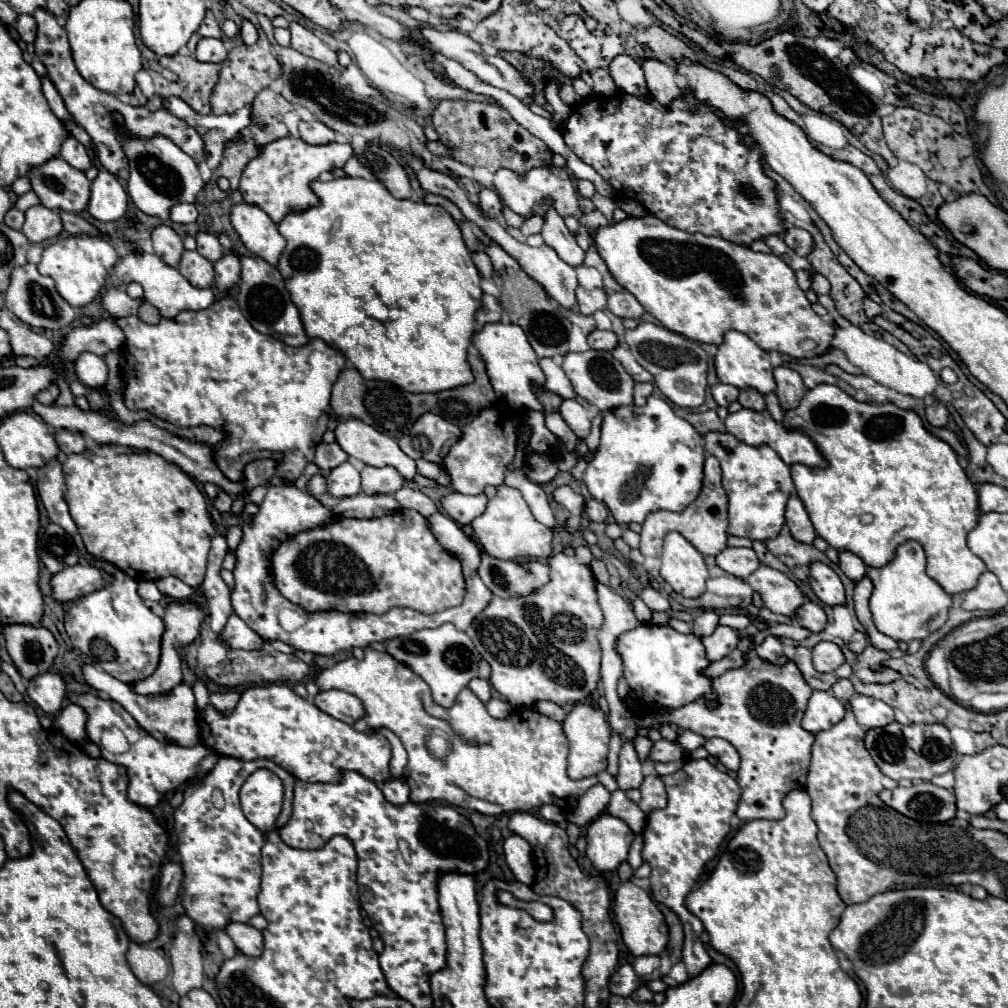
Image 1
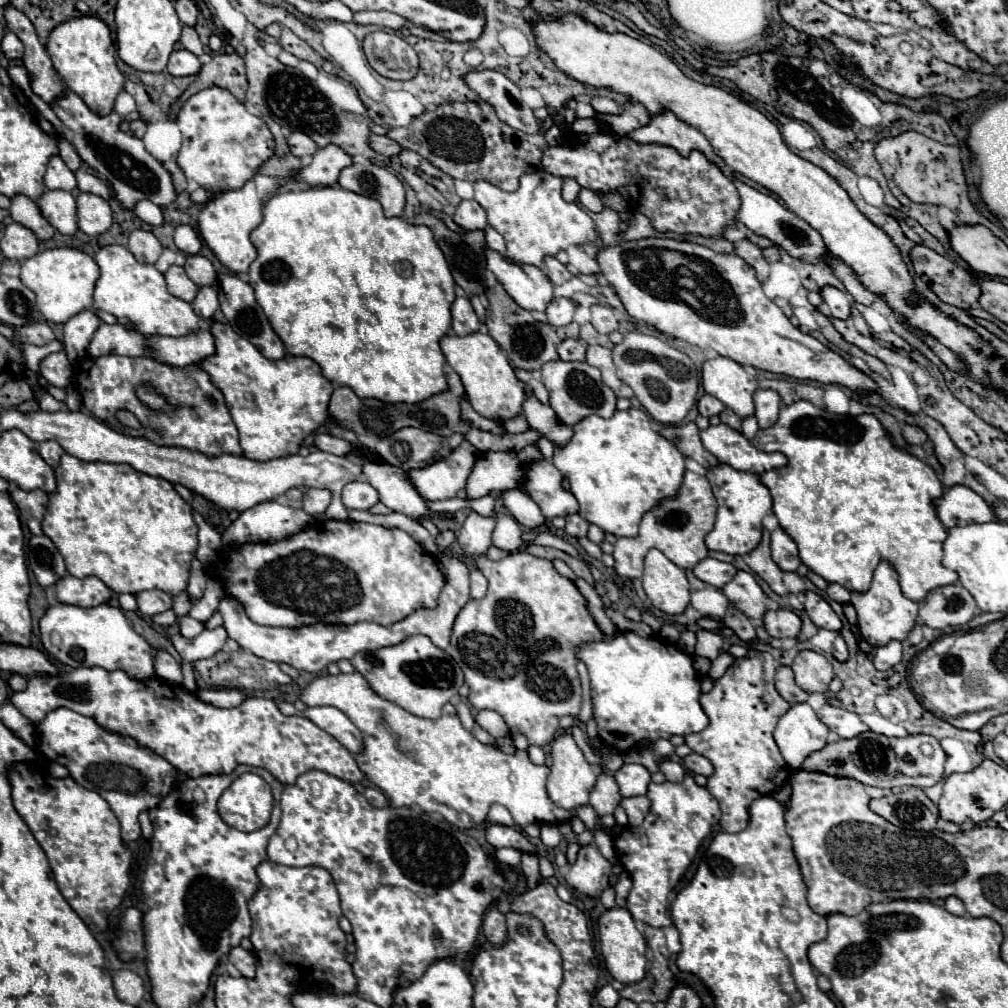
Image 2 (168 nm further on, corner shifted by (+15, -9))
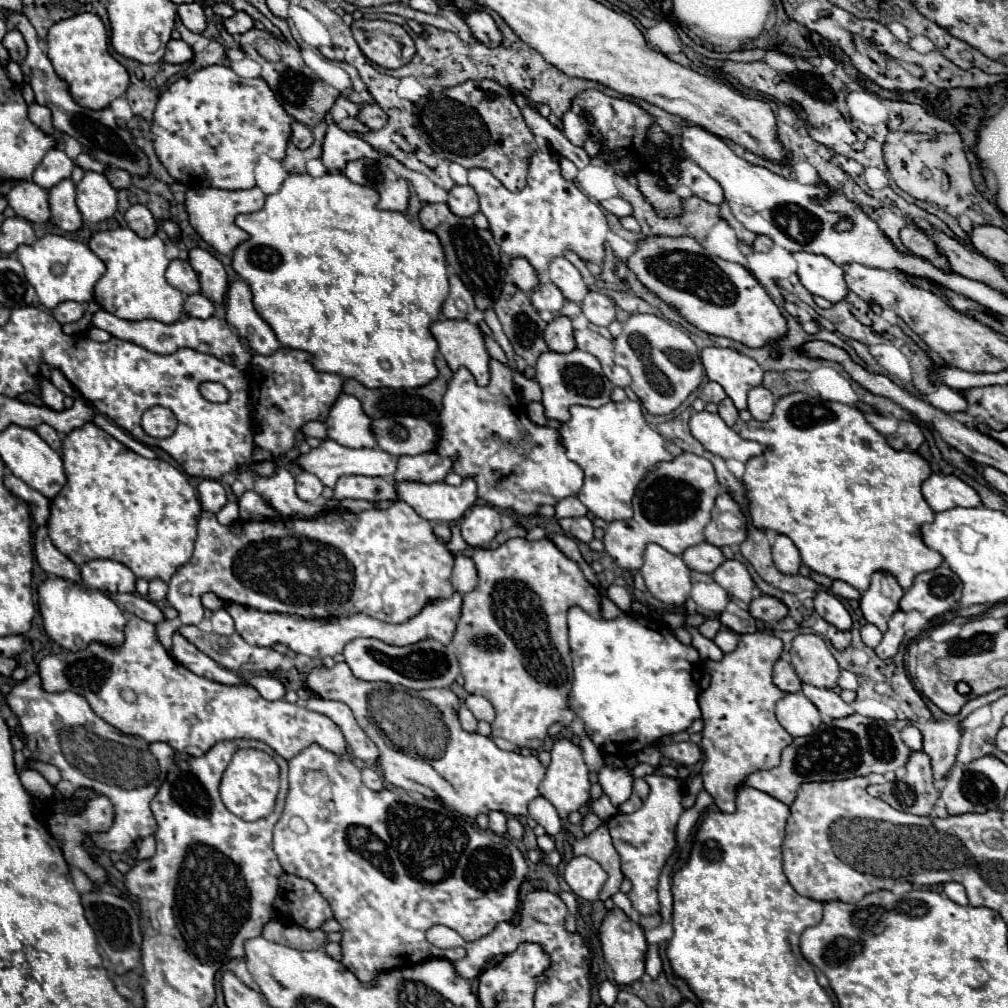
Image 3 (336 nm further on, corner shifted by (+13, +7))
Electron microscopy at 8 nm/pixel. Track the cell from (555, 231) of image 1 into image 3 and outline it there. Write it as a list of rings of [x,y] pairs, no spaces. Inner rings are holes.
[[[559,258],[559,260],[553,260],[551,262],[551,268],[547,270],[549,274],[549,280],[563,292],[563,296],[571,302],[581,302],[585,298],[585,294],[589,292],[587,284],[583,282],[581,274],[577,272],[577,268],[565,260],[565,258]]]

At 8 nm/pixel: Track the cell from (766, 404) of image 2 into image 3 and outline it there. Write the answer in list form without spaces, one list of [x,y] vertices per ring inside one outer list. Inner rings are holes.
[[[759,386],[759,388],[753,388],[749,392],[749,398],[747,398],[747,410],[751,412],[751,416],[759,422],[763,420],[769,420],[771,418],[771,412],[773,412],[773,406],[775,406],[775,398],[773,394]]]

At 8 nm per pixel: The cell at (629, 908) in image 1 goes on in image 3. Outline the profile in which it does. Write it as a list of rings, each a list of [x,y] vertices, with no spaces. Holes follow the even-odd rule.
[[[615,908],[607,912],[601,924],[601,930],[599,930],[599,938],[601,938],[605,962],[611,966],[615,982],[619,986],[631,986],[633,982],[641,980],[641,976],[645,974],[645,954],[647,954],[647,942],[643,936],[643,928],[631,922],[619,908]]]

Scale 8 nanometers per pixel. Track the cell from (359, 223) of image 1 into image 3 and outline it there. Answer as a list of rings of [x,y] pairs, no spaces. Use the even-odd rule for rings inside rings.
[[[289,174],[281,184],[281,190],[267,196],[265,206],[259,212],[239,214],[237,226],[249,234],[247,242],[241,242],[231,254],[231,268],[239,274],[239,278],[251,288],[253,306],[257,314],[271,326],[281,346],[291,350],[303,350],[311,354],[311,364],[319,372],[339,374],[343,378],[355,378],[367,388],[419,388],[429,384],[437,376],[437,368],[433,364],[437,342],[429,332],[431,322],[435,322],[441,314],[441,304],[449,292],[447,280],[447,262],[439,238],[433,232],[421,228],[419,222],[409,220],[401,212],[379,210],[379,194],[369,186],[359,186],[349,182],[343,174],[325,174],[321,178],[313,178],[309,174]]]

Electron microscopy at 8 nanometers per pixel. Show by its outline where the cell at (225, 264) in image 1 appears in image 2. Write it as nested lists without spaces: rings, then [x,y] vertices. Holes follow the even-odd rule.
[[[201,286],[197,292],[197,298],[193,300],[193,308],[197,308],[197,314],[205,320],[211,320],[215,310],[219,308],[219,292],[215,286]]]

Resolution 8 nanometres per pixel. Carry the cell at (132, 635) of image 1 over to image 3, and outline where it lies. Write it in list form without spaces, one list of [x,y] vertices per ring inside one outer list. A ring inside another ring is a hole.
[[[49,576],[37,590],[39,594],[39,610],[43,616],[45,632],[55,640],[59,646],[77,652],[87,648],[91,642],[101,642],[107,646],[119,646],[123,642],[123,628],[125,628],[125,614],[123,610],[107,598],[99,590],[83,588],[71,580]]]

